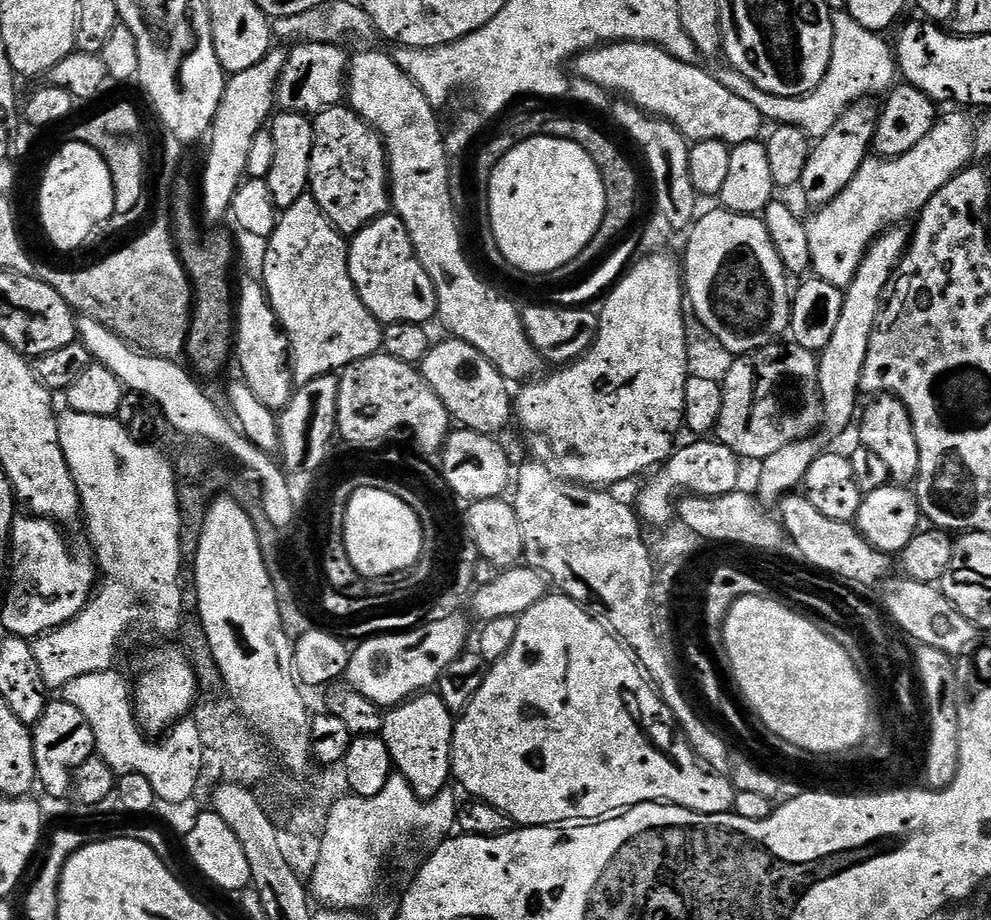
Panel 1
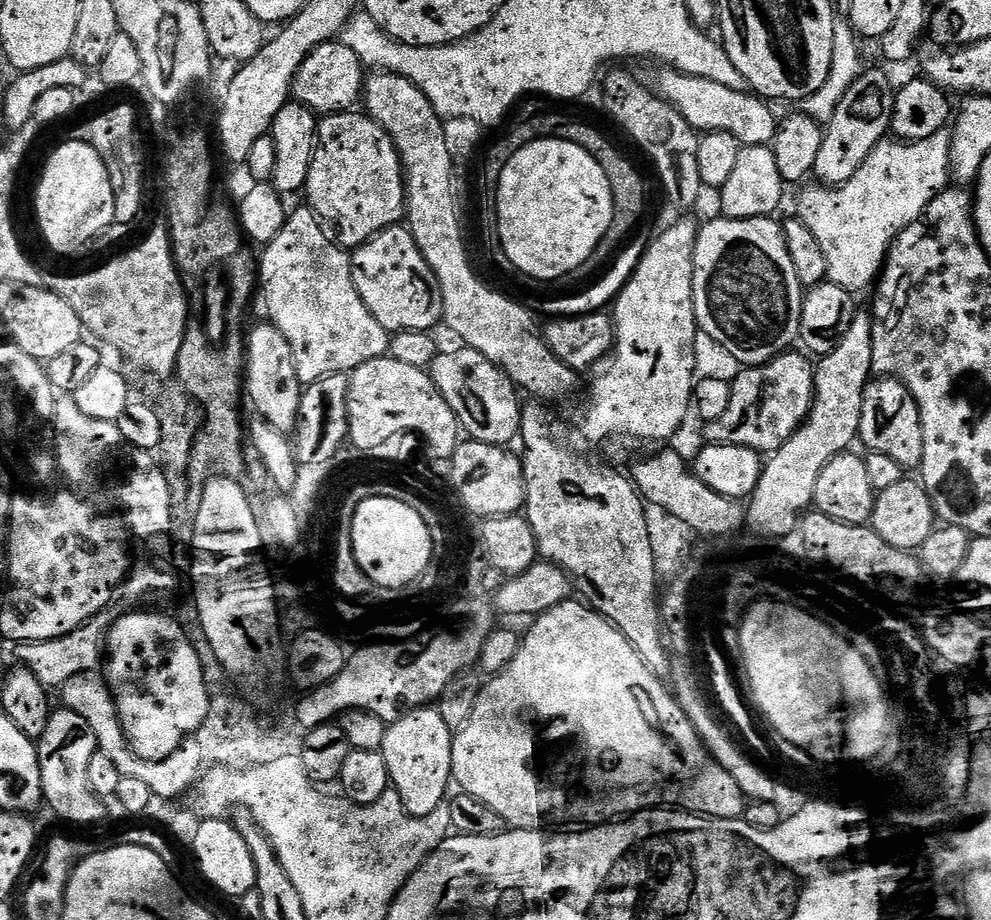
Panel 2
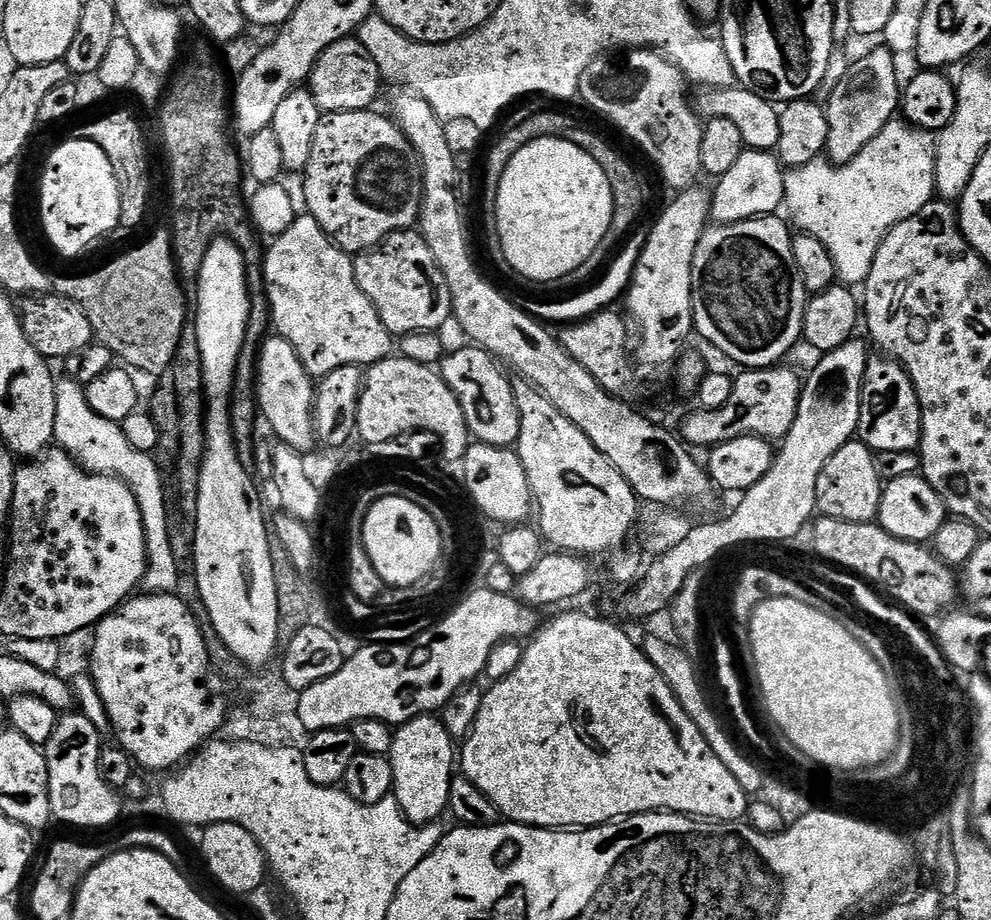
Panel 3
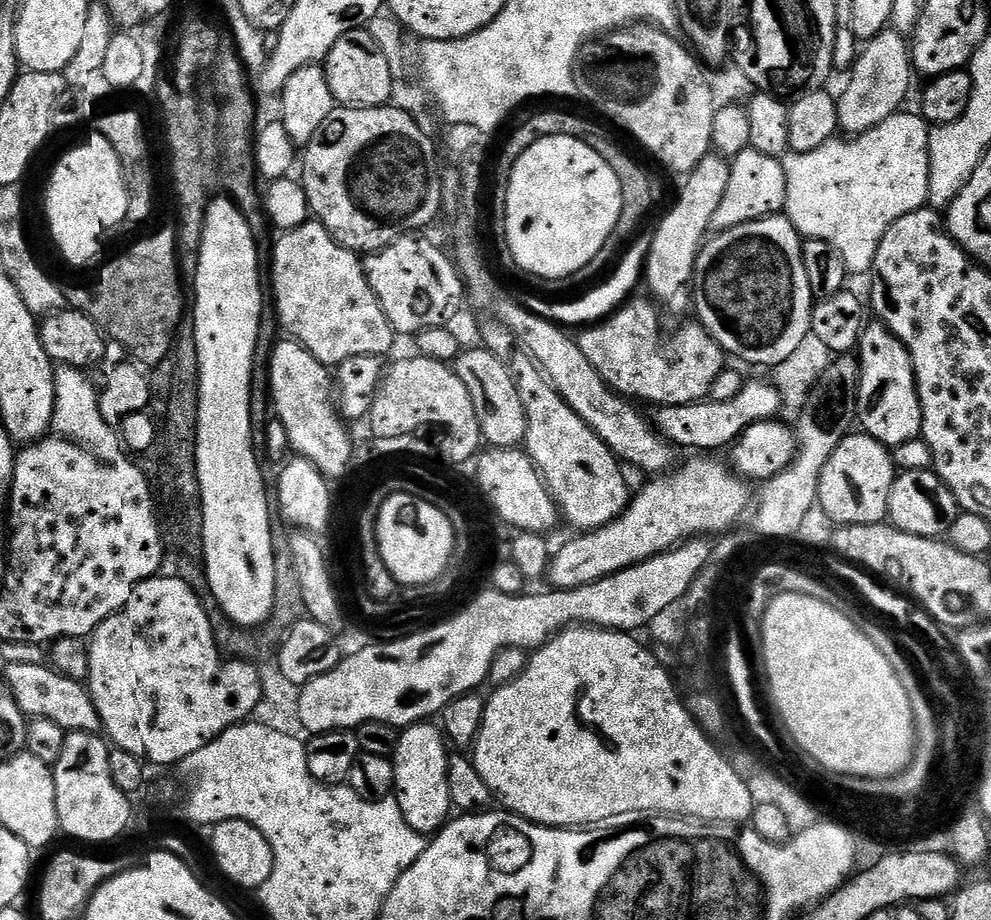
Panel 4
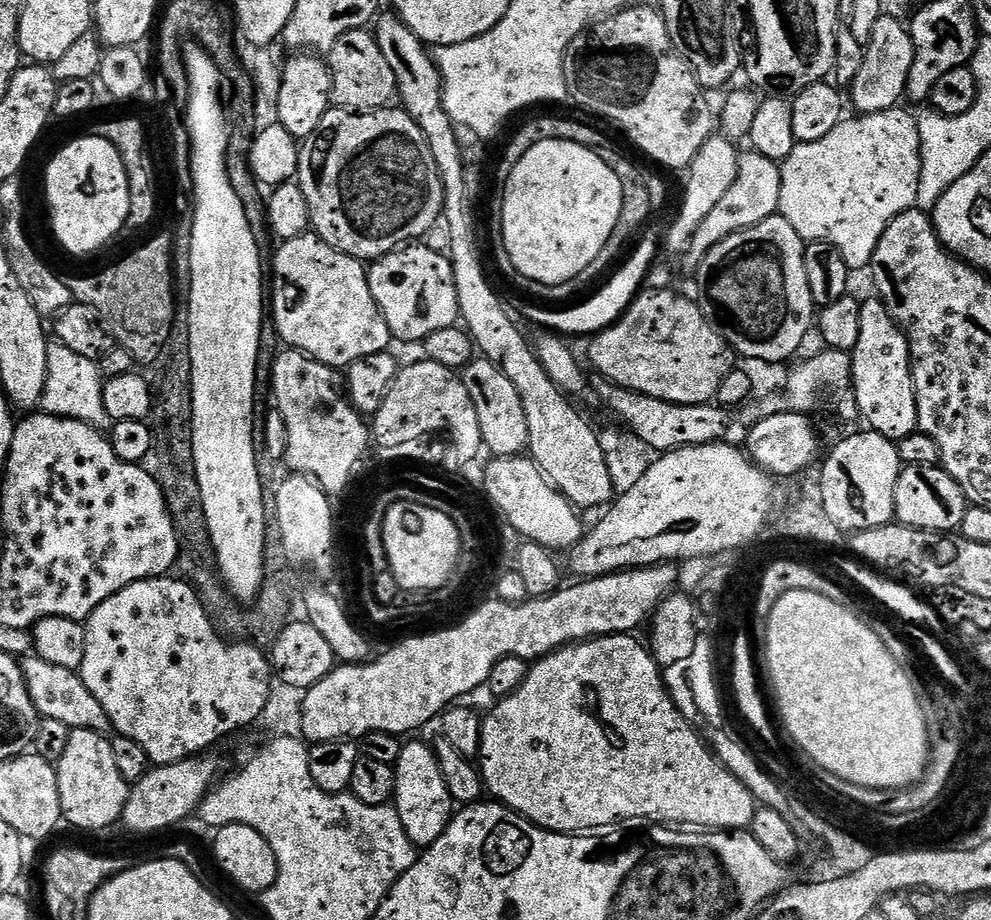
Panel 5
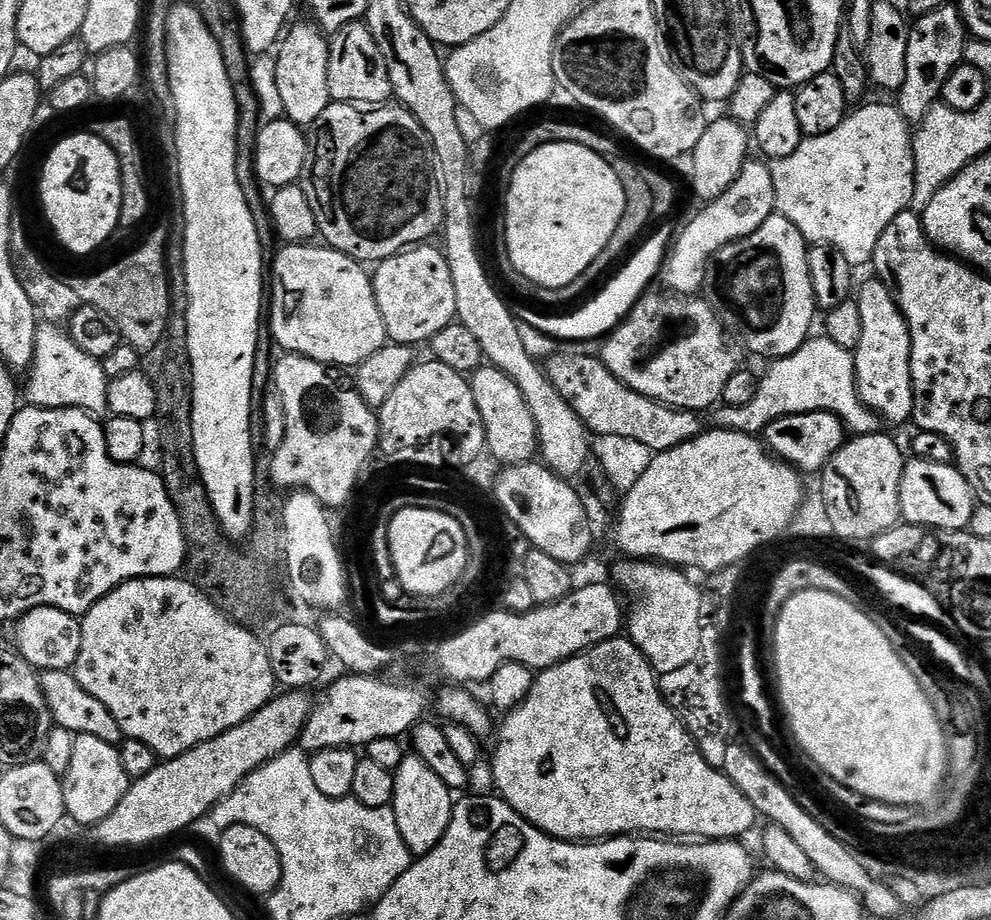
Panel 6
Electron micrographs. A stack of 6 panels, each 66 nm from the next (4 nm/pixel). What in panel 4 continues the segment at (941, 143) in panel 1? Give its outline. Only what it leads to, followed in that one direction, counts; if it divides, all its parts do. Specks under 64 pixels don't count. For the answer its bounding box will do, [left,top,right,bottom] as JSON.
[783,111,930,273]

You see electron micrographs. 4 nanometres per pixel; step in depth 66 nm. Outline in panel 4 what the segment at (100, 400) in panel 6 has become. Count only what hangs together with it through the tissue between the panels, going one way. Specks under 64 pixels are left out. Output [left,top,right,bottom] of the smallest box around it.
[52,366,122,462]

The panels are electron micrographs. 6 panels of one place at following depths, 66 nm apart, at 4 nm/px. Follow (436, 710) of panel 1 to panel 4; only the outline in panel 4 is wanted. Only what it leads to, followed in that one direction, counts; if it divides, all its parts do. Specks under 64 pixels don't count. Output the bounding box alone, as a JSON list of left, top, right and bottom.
[390,722,453,838]

